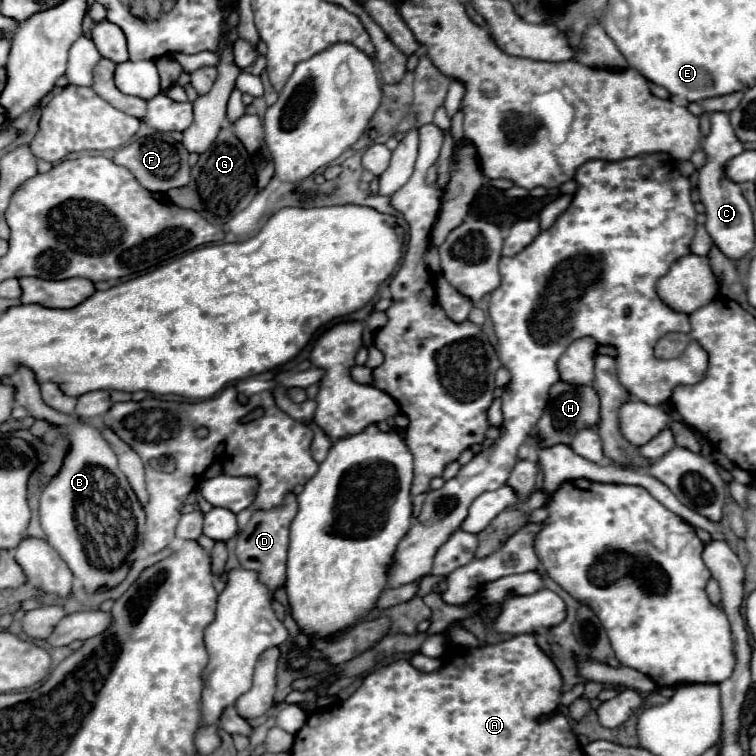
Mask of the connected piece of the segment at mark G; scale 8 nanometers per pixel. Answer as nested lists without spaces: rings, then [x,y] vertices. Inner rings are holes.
[[[222,129],[216,143],[200,155],[198,163],[192,167],[190,183],[182,189],[168,191],[168,197],[186,209],[198,211],[206,221],[214,225],[224,225],[236,213],[246,209],[256,195],[256,169],[250,161],[248,151],[238,143],[232,129]]]

